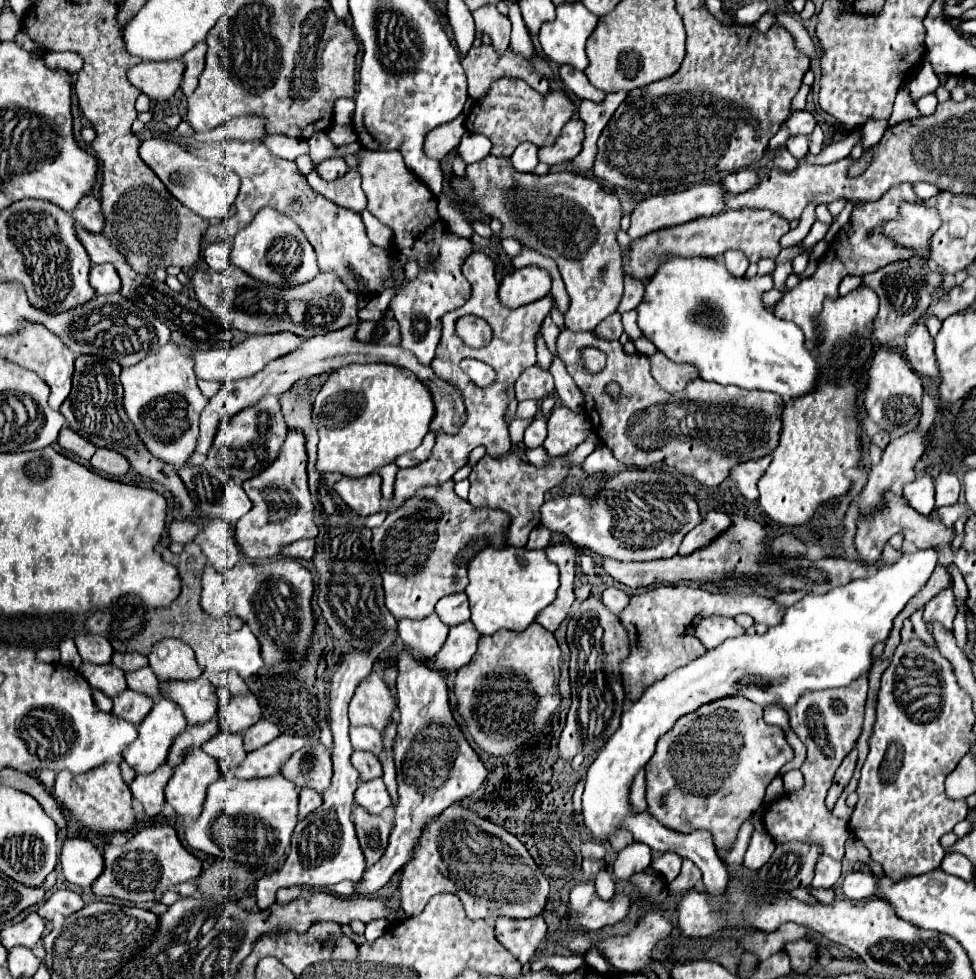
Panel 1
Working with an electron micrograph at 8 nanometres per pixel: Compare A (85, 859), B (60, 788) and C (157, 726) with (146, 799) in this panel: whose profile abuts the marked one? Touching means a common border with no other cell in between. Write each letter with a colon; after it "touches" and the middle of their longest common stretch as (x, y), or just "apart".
A: apart
B: touches (131, 792)
C: touches (153, 771)

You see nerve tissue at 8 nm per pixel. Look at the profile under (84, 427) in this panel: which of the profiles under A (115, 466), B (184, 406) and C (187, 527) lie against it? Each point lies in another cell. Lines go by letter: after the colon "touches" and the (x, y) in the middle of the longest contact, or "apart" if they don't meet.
A: touches (119, 452)
B: touches (135, 427)
C: touches (188, 518)

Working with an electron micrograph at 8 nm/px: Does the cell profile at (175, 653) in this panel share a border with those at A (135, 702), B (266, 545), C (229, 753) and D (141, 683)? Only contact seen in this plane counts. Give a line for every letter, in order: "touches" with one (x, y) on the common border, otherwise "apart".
A: apart
B: apart
C: apart
D: touches (154, 673)

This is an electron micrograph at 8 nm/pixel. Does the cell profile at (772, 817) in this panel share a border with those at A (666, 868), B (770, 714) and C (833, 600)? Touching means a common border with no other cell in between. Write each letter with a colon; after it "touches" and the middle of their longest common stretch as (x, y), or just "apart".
A: apart
B: touches (789, 720)
C: touches (825, 689)

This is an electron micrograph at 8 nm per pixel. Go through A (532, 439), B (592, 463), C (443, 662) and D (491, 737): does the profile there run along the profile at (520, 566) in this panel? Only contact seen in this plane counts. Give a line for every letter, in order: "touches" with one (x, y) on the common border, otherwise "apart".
A: apart
B: apart
C: touches (475, 627)
D: touches (508, 630)

